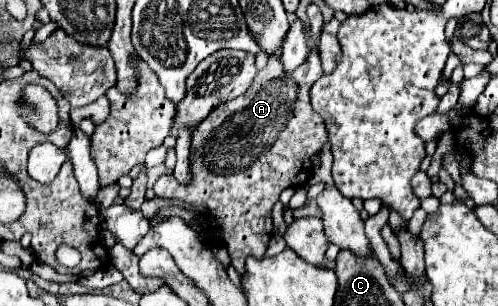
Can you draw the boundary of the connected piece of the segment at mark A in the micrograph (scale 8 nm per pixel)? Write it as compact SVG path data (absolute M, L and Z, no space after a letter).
M315 46L305 62L295 68L293 72L287 72L283 68L283 62L279 54L271 54L267 66L257 72L251 88L225 104L219 104L195 130L191 138L191 182L189 184L177 184L173 174L163 174L155 182L155 194L159 198L177 198L193 208L205 208L207 216L211 218L211 226L207 230L209 240L219 240L213 244L223 244L229 250L229 256L235 260L235 270L245 276L245 260L247 256L263 258L269 240L273 236L273 220L271 220L271 208L279 200L279 194L287 186L303 186L311 172L311 156L323 148L327 138L325 122L317 112L313 112L309 94L311 86L323 76L321 70L321 58L319 48Z

